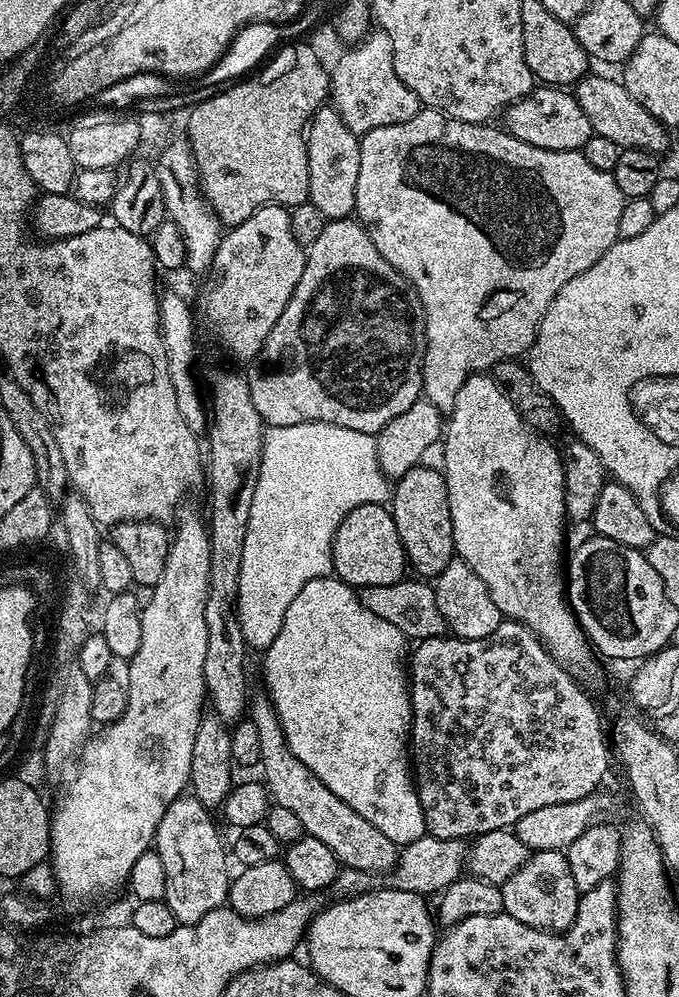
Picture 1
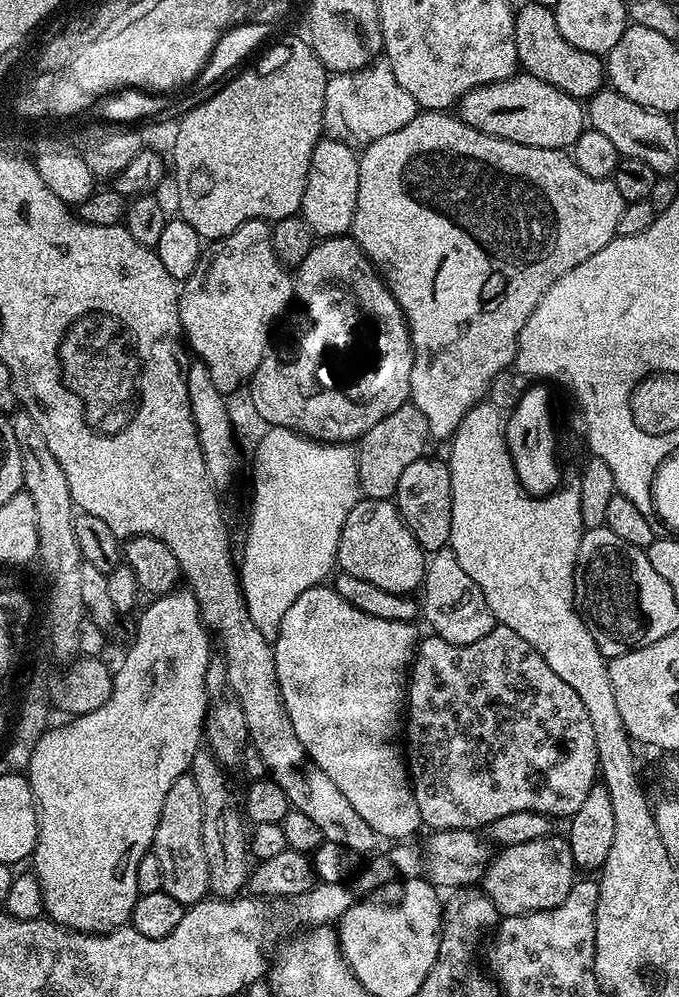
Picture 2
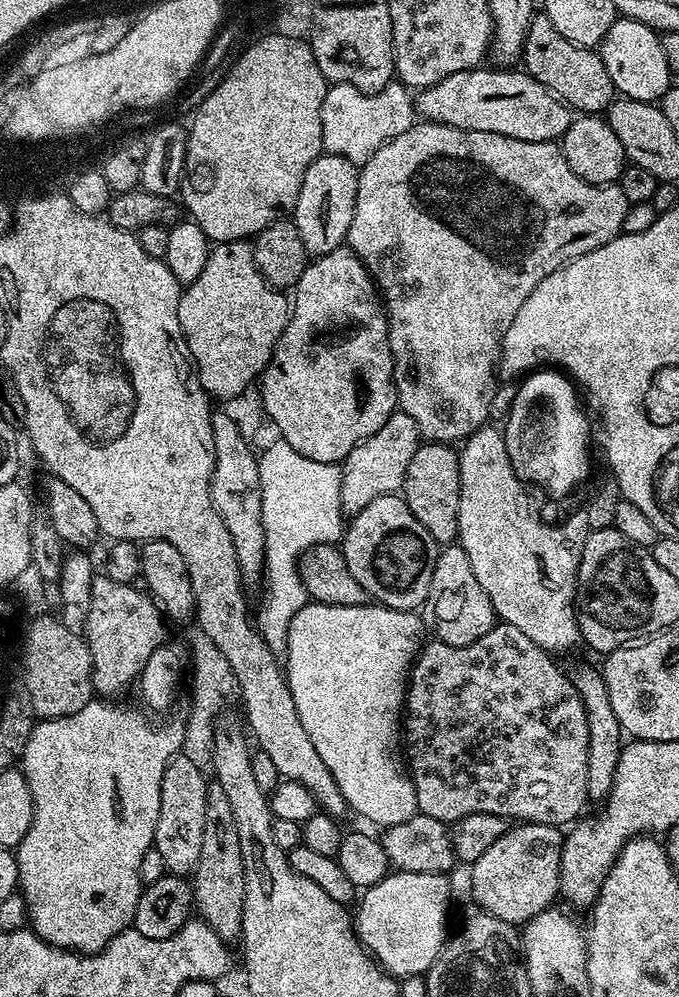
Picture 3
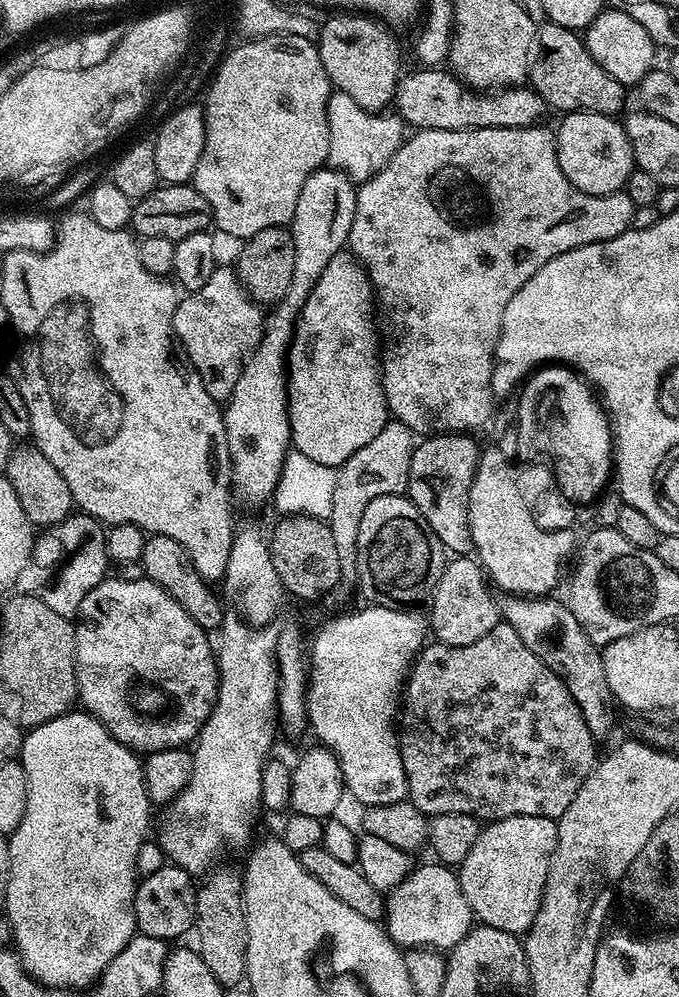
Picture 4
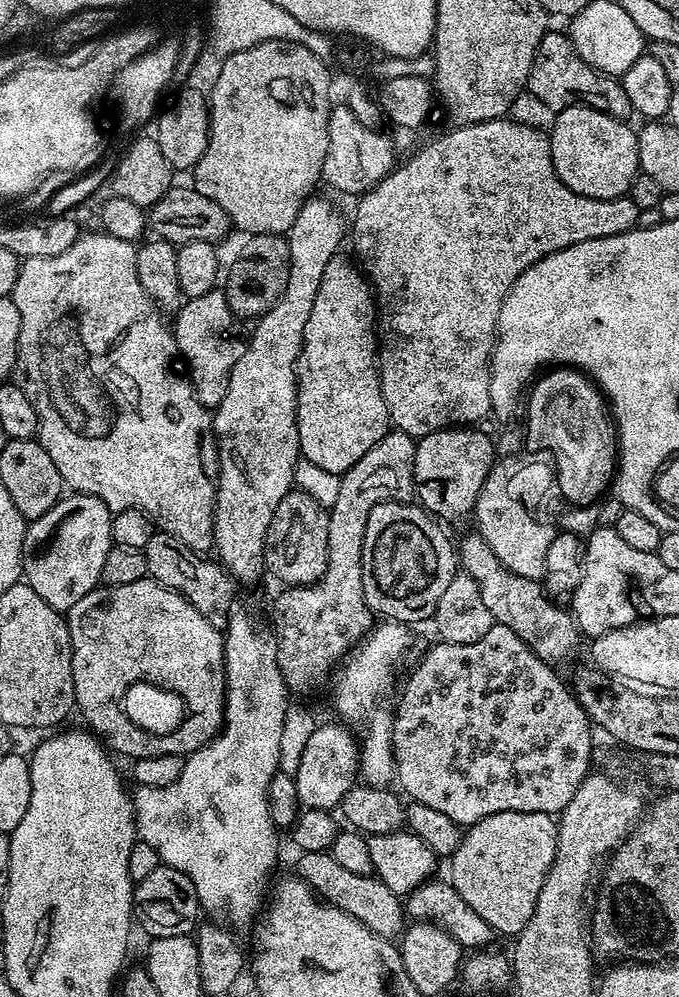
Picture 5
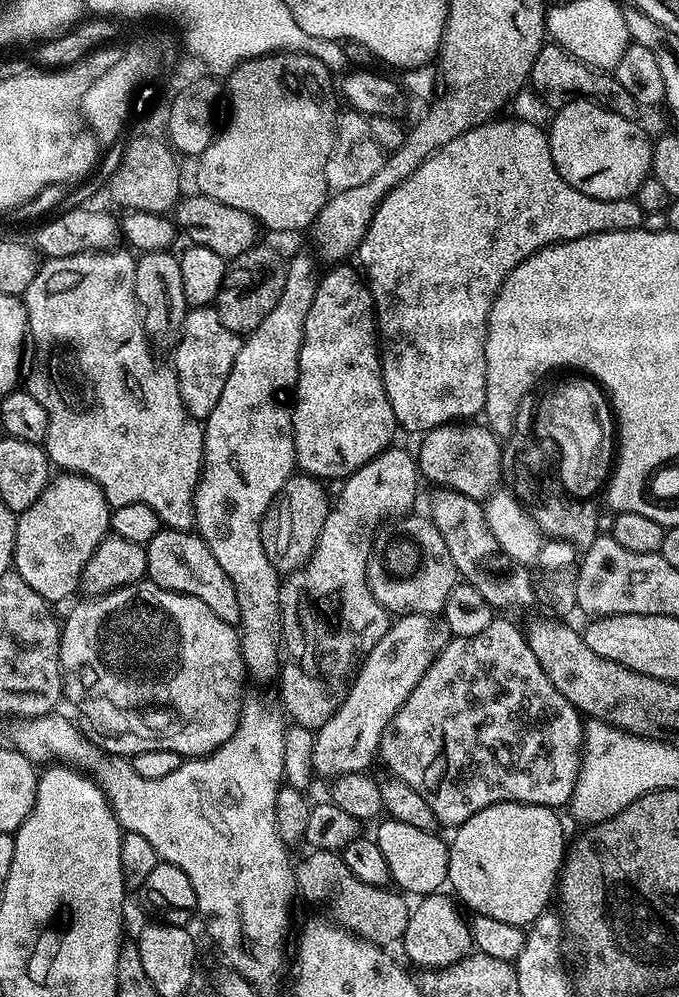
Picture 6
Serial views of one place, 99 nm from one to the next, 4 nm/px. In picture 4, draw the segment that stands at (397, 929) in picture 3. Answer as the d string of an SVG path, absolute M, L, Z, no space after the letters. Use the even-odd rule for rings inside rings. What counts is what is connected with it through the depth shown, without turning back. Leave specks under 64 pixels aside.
M431 862L413 867L397 888L386 896L386 931L397 948L451 950L466 938L474 926L474 917L462 894L459 875L451 867Z

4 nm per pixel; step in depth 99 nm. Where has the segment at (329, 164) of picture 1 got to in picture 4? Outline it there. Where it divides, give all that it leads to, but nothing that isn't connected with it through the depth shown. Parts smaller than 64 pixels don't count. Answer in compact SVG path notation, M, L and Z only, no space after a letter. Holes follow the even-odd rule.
M327 166L310 174L310 178L306 178L306 186L302 186L302 194L298 194L298 206L294 206L290 225L294 244L294 274L289 289L286 290L285 296L279 300L279 303L267 313L262 338L251 356L245 359L242 374L223 405L226 442L232 459L232 484L240 487L244 491L245 498L252 504L273 499L278 478L282 474L284 460L290 451L292 431L288 422L288 389L286 387L288 346L292 343L292 335L296 333L296 322L300 319L300 311L304 309L310 290L318 282L318 278L322 278L322 270L326 270L326 262L330 262L334 254L345 251L350 226L354 222L357 191L357 185L353 181L337 172L336 169Z

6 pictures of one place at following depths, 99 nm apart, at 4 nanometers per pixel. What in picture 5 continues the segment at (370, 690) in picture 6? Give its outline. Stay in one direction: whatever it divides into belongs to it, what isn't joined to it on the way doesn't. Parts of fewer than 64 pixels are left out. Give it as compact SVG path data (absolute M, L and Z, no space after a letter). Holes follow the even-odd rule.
M321 723L316 727L314 734L310 734L306 741L306 750L302 750L295 778L298 786L296 796L304 808L339 809L348 791L357 783L360 770L360 746L357 737L352 737L343 723L335 723Z

